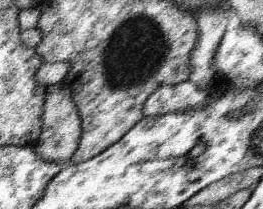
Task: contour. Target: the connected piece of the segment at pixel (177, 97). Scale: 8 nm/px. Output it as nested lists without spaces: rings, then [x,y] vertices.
[[[192,82],[158,87],[144,101],[142,113],[146,117],[158,117],[158,115],[166,115],[166,113],[186,111],[192,107],[204,107],[209,94]]]

